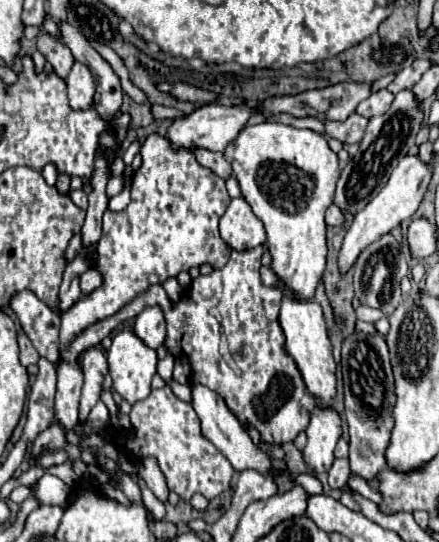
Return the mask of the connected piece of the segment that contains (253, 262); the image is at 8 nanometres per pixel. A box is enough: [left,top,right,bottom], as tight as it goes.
[32,246,326,464]

